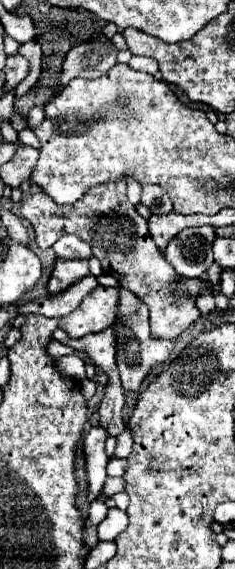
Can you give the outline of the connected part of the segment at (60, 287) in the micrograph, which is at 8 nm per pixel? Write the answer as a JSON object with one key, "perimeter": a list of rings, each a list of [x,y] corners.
{"perimeter":[[[56,259],[48,279],[48,293],[56,295],[58,291],[64,291],[66,287],[70,287],[70,283],[76,283],[88,273],[90,271],[86,259]]]}

